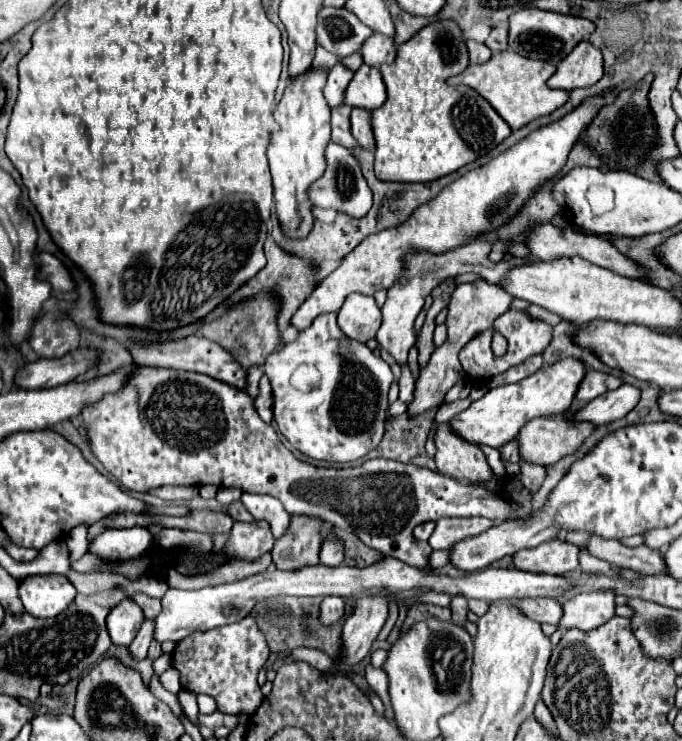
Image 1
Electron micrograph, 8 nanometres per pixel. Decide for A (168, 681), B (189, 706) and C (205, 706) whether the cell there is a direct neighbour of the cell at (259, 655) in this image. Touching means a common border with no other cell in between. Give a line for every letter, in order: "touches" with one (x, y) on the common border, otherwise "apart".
A: touches (178, 675)
B: touches (189, 690)
C: touches (211, 698)

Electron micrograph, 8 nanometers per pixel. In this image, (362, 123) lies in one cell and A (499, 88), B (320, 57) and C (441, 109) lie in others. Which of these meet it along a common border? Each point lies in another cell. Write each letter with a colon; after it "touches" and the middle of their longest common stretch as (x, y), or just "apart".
A: apart
B: apart
C: touches (372, 130)

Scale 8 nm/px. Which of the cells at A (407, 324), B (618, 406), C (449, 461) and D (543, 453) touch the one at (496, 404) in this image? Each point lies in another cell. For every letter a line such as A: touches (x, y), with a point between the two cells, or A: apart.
A: apart
B: touches (600, 394)
C: touches (461, 437)
D: touches (542, 417)

